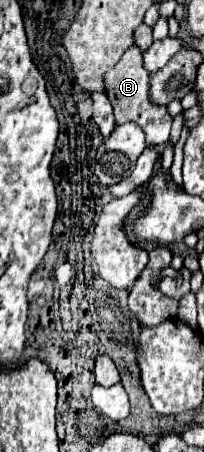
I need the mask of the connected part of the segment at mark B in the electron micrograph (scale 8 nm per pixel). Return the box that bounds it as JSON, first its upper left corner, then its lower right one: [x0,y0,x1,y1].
[105,46,173,146]

